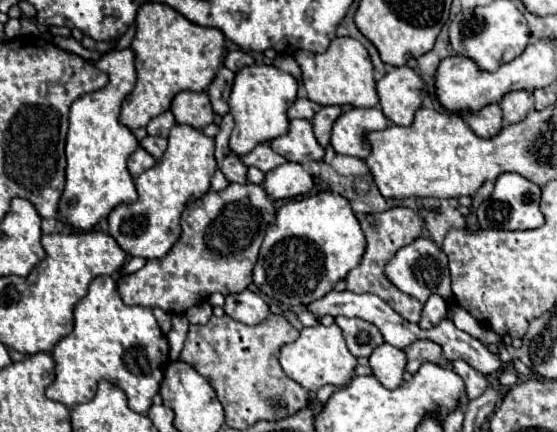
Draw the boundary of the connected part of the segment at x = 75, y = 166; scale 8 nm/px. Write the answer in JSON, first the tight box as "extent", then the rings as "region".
{"extent":[58,47,138,231],"region":[[[130,47],[104,53],[98,61],[94,61],[94,65],[110,77],[108,85],[100,91],[82,95],[70,107],[70,127],[66,137],[66,187],[58,215],[82,231],[90,231],[116,205],[132,203],[138,197],[134,179],[126,167],[126,161],[138,149],[138,139],[132,129],[120,123],[122,101],[136,83],[134,57],[136,55]]]}

